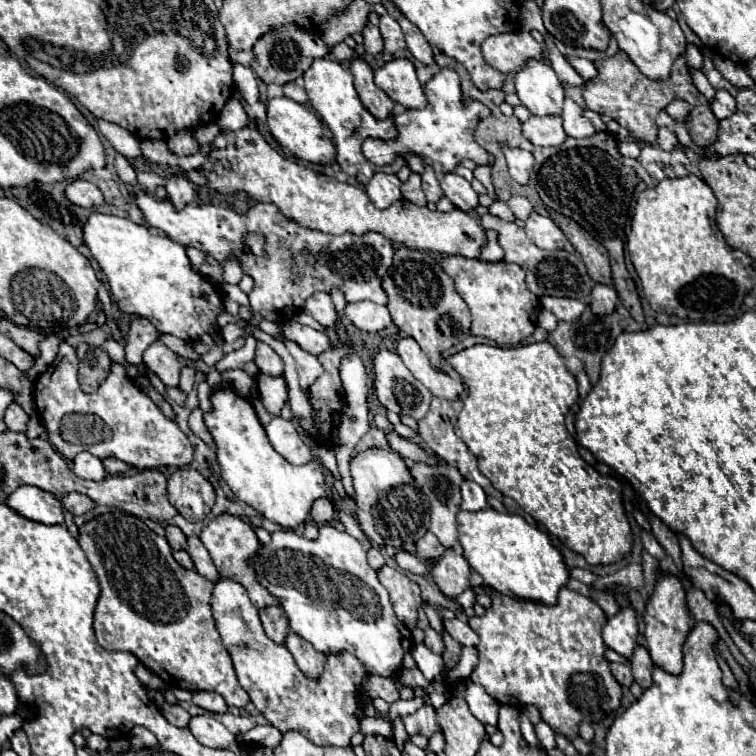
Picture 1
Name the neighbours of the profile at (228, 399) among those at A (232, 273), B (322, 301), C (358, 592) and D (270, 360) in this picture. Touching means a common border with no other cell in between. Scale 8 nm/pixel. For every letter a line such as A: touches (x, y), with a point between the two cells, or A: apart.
A: apart
B: apart
C: touches (285, 529)
D: apart

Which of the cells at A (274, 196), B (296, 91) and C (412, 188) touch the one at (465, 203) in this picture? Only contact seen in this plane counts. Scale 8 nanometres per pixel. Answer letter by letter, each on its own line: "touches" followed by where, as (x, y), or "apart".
A: touches (463, 210)
B: apart
C: apart

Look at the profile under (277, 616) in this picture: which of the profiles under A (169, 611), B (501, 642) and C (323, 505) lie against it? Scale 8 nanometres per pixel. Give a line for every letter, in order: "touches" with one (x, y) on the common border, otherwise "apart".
A: apart
B: apart
C: apart

